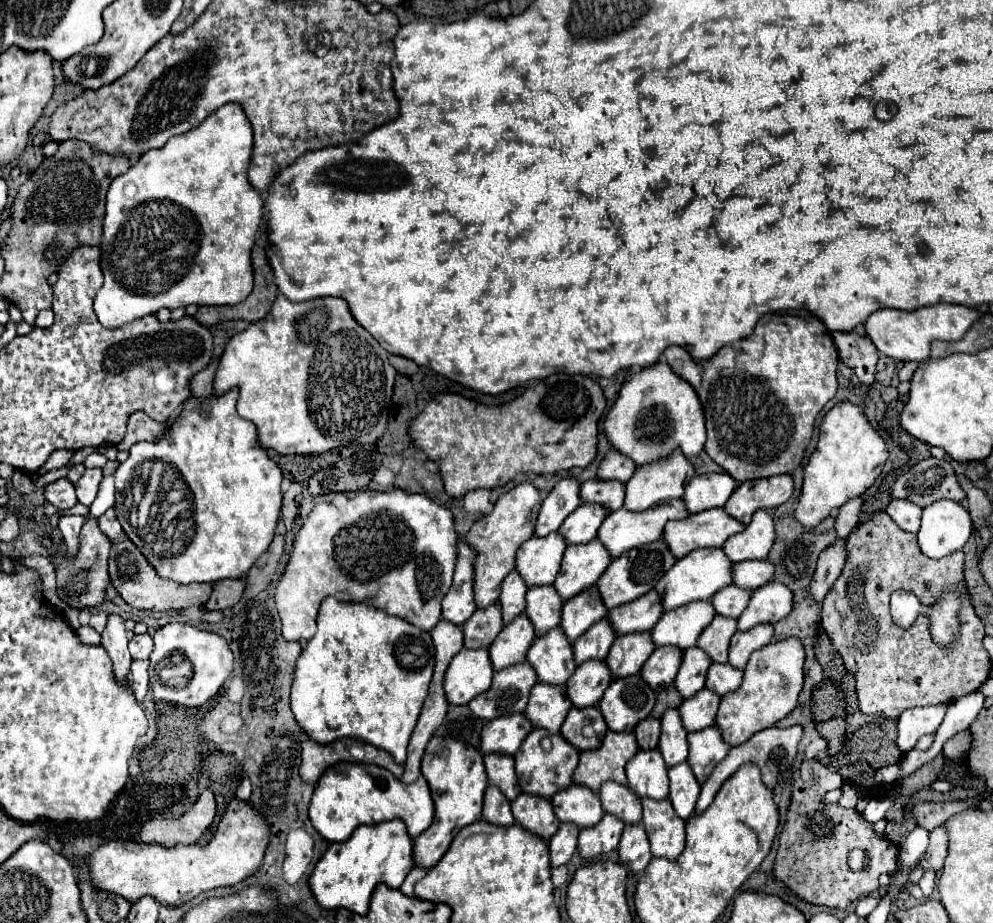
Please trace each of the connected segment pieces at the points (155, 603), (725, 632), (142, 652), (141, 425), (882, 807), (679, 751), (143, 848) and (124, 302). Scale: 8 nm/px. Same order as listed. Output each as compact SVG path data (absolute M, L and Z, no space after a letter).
M109 509L105 511L99 519L99 529L107 535L111 541L111 553L109 553L109 571L111 571L111 583L117 589L117 593L135 609L147 609L147 611L171 611L171 609L183 609L183 607L201 607L209 595L211 595L211 585L209 583L191 583L191 585L181 585L175 581L165 581L157 575L157 571L147 563L147 559L141 555L141 551L127 539L123 533L115 511Z
M715 615L715 619L699 635L697 647L701 647L715 663L727 663L727 649L735 631L737 619L725 619L723 615Z
M133 635L133 639L129 641L129 651L133 659L149 659L151 651L153 651L153 639L151 635Z
M133 413L127 425L127 435L125 439L117 445L119 451L129 451L129 447L133 443L139 441L159 441L167 435L167 431L171 429L171 421L169 423L155 423L153 419L149 419L145 413Z
M881 799L881 801L875 801L875 803L867 803L867 807L861 811L861 817L867 819L867 823L875 823L875 821L885 817L889 807L893 807L891 799Z
M667 709L661 717L661 741L659 749L663 753L663 759L667 767L673 767L677 763L683 763L689 755L687 745L687 731L681 723L681 715L677 709Z
M233 799L219 821L217 833L205 845L177 845L165 849L161 845L133 843L133 841L109 841L97 847L91 855L85 857L91 883L95 889L115 893L129 903L139 901L145 895L151 895L161 905L183 905L197 897L203 891L217 887L229 887L241 883L245 877L253 875L261 863L269 843L269 825L251 803Z
M227 103L225 107L221 107L213 115L209 115L193 131L169 139L169 143L161 149L147 151L137 163L133 163L129 167L127 173L119 175L111 183L111 187L107 191L107 215L103 221L103 241L101 241L101 271L103 271L105 281L95 297L95 313L103 327L109 327L109 329L121 327L123 323L131 323L135 319L155 315L163 307L173 311L177 307L187 307L187 305L237 305L247 299L247 295L253 289L251 247L255 241L255 233L261 225L261 211L263 211L261 195L247 181L251 151L253 151L253 133L251 133L247 117L243 115L239 105Z

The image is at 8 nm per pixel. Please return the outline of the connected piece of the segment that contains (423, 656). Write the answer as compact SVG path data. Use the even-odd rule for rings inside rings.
M323 599L317 617L317 633L307 641L295 665L291 709L303 731L317 743L355 737L389 751L397 763L407 759L407 743L421 713L435 667L435 647L429 631L413 627L401 617L387 615L369 603Z

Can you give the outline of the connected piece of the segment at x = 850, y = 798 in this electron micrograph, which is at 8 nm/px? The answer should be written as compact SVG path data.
M843 785L843 795L839 799L839 805L845 807L845 809L855 809L857 805L857 795L855 795L855 789L851 785Z

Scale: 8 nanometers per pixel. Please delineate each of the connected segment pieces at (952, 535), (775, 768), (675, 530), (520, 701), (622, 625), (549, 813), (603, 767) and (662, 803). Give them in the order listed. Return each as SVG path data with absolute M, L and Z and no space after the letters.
M935 501L923 509L921 529L917 533L921 551L931 559L941 559L965 547L973 531L971 515L955 501Z
M795 725L795 727L787 727L787 729L771 727L771 729L763 729L763 731L755 733L749 741L731 747L731 751L727 753L727 757L725 757L721 763L717 763L717 767L713 769L713 773L709 775L709 779L701 785L701 797L699 797L699 801L697 801L695 813L697 813L697 811L699 811L699 813L705 811L705 809L711 805L711 801L713 801L715 793L719 791L719 787L725 783L725 779L729 779L729 777L731 777L743 763L747 763L747 761L759 765L761 775L763 775L763 783L765 783L769 789L775 791L777 785L779 785L779 773L791 769L791 763L793 763L793 759L795 759L797 743L799 743L799 741L801 741L801 727L797 727L797 725Z
M709 509L701 515L689 515L685 521L669 521L663 539L671 547L677 559L685 557L693 549L723 547L723 543L743 531L745 525L737 523L723 509Z
M527 661L505 667L493 675L491 687L469 703L469 709L475 717L481 717L485 721L521 713L527 707L529 691L535 683L537 675L533 675L533 669Z
M649 591L649 595L643 595L633 603L625 603L625 607L615 607L607 617L617 635L627 635L633 631L653 629L661 615L661 595L657 595L657 591Z
M521 793L515 801L511 801L511 809L513 809L515 821L523 829L543 837L545 841L549 841L559 829L559 819L555 817L553 805L549 799Z
M607 731L601 747L597 751L581 751L579 765L573 775L573 783L585 785L593 791L605 781L627 783L625 763L639 751L637 739L633 733L615 733Z
M641 799L643 803L643 827L647 831L653 857L665 857L675 861L685 847L685 821L673 811L667 799Z

